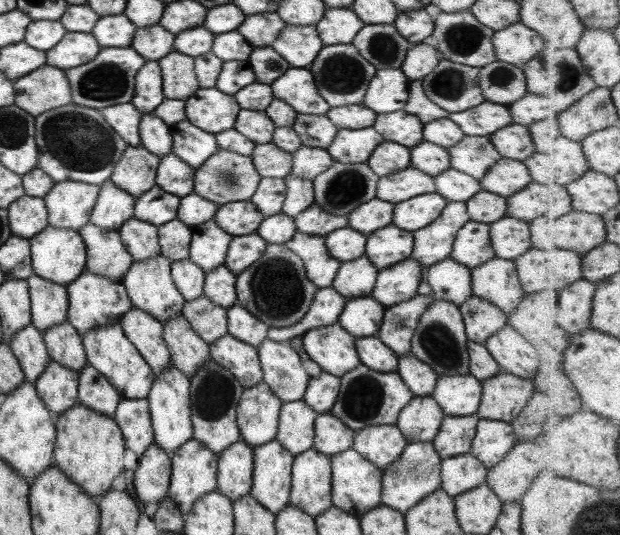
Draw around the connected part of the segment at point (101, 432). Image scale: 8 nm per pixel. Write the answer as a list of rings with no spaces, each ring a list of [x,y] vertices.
[[[76,404],[54,419],[53,465],[89,497],[109,491],[111,481],[123,472],[123,451],[126,449],[122,433],[112,418]]]

